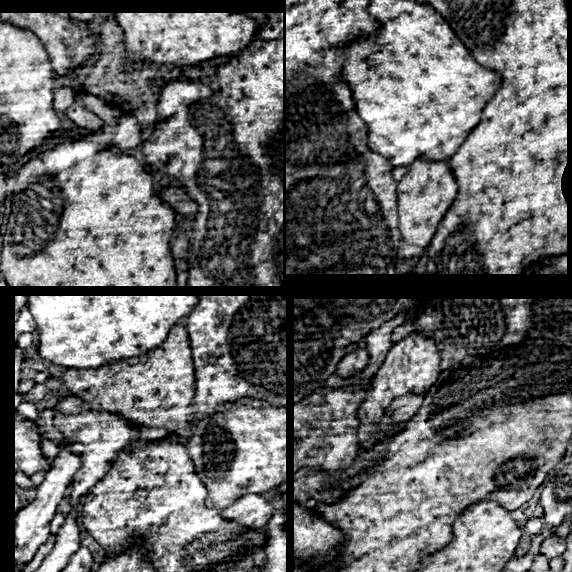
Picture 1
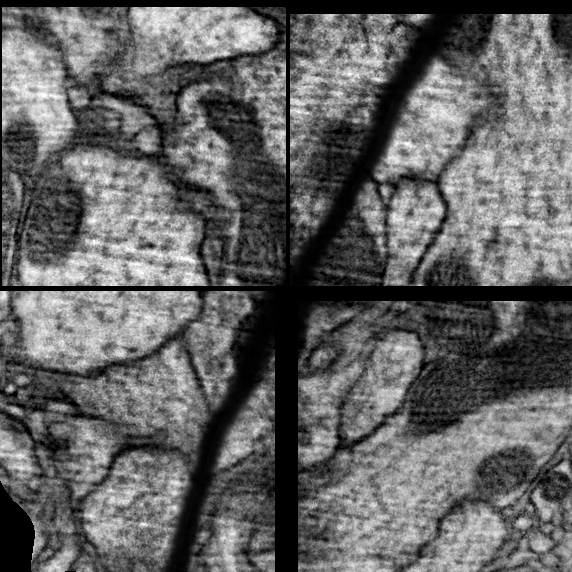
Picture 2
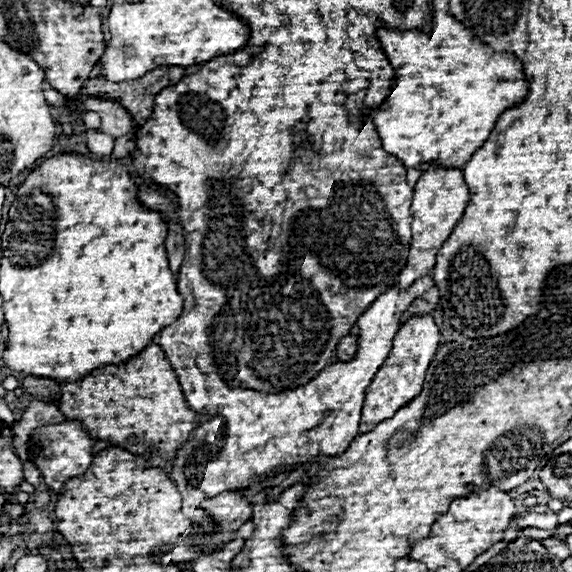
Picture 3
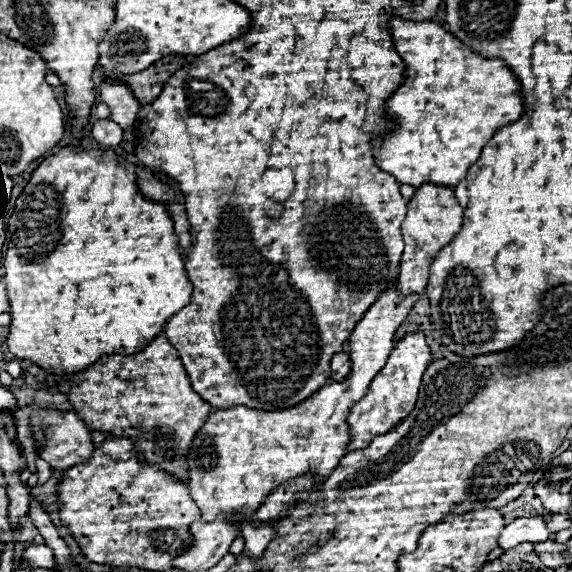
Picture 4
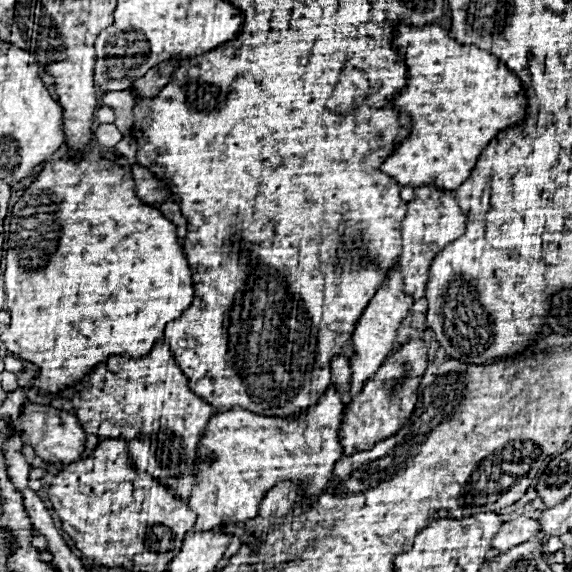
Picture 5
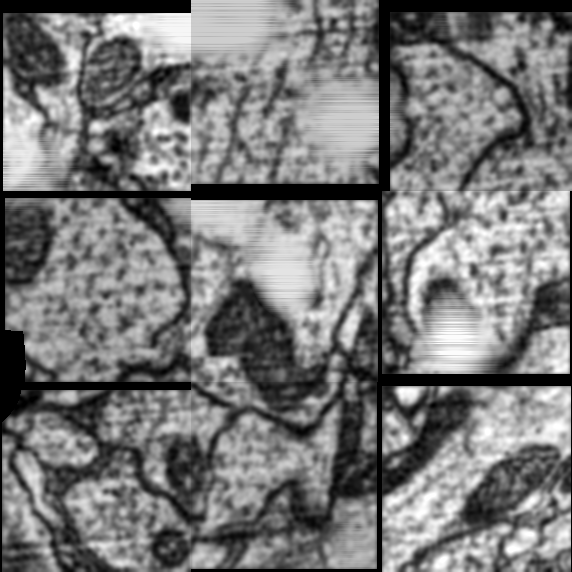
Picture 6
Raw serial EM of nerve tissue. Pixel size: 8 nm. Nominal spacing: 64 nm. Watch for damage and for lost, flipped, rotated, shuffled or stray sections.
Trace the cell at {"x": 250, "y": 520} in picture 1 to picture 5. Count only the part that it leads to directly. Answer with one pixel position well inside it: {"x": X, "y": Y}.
{"x": 202, "y": 551}

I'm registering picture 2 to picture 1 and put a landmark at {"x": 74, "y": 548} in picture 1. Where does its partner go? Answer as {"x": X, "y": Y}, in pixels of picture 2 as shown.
{"x": 75, "y": 554}

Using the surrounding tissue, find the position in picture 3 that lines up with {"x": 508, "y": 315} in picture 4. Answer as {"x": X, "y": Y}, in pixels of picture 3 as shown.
{"x": 515, "y": 301}

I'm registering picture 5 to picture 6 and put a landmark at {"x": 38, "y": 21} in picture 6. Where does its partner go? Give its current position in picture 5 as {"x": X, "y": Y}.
{"x": 51, "y": 11}

